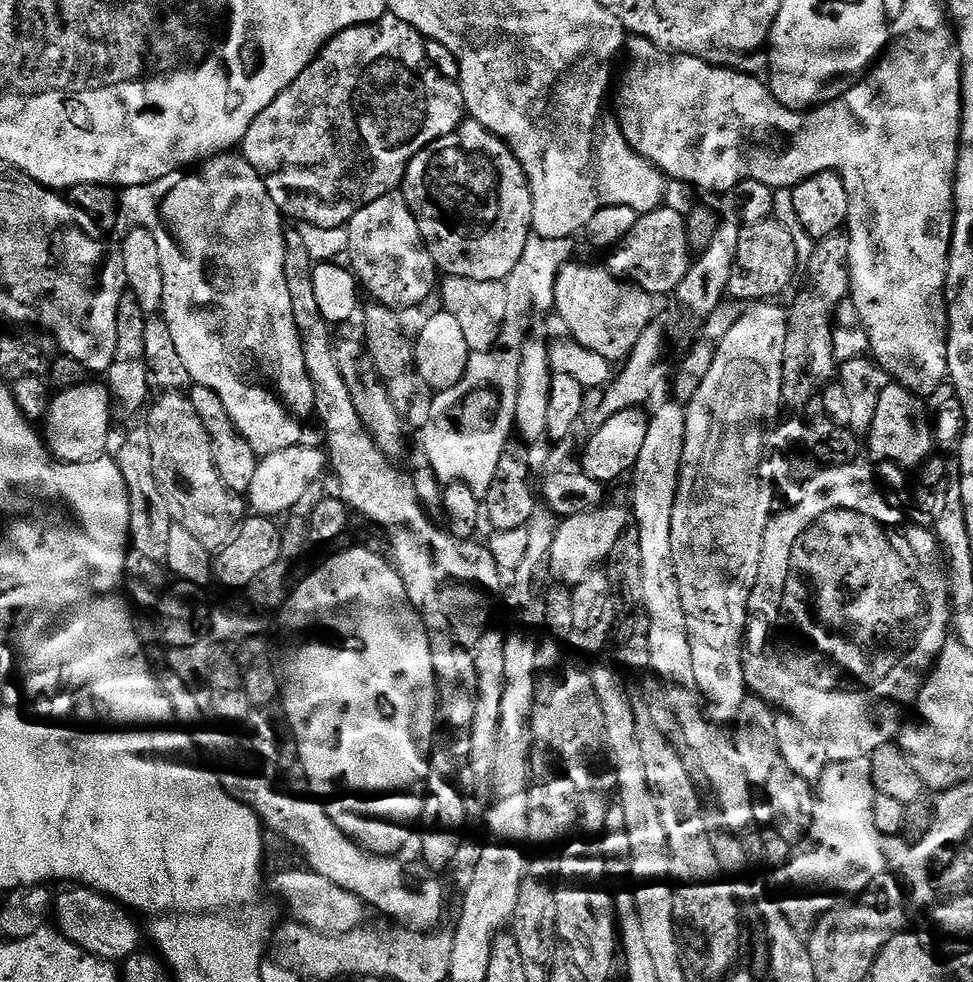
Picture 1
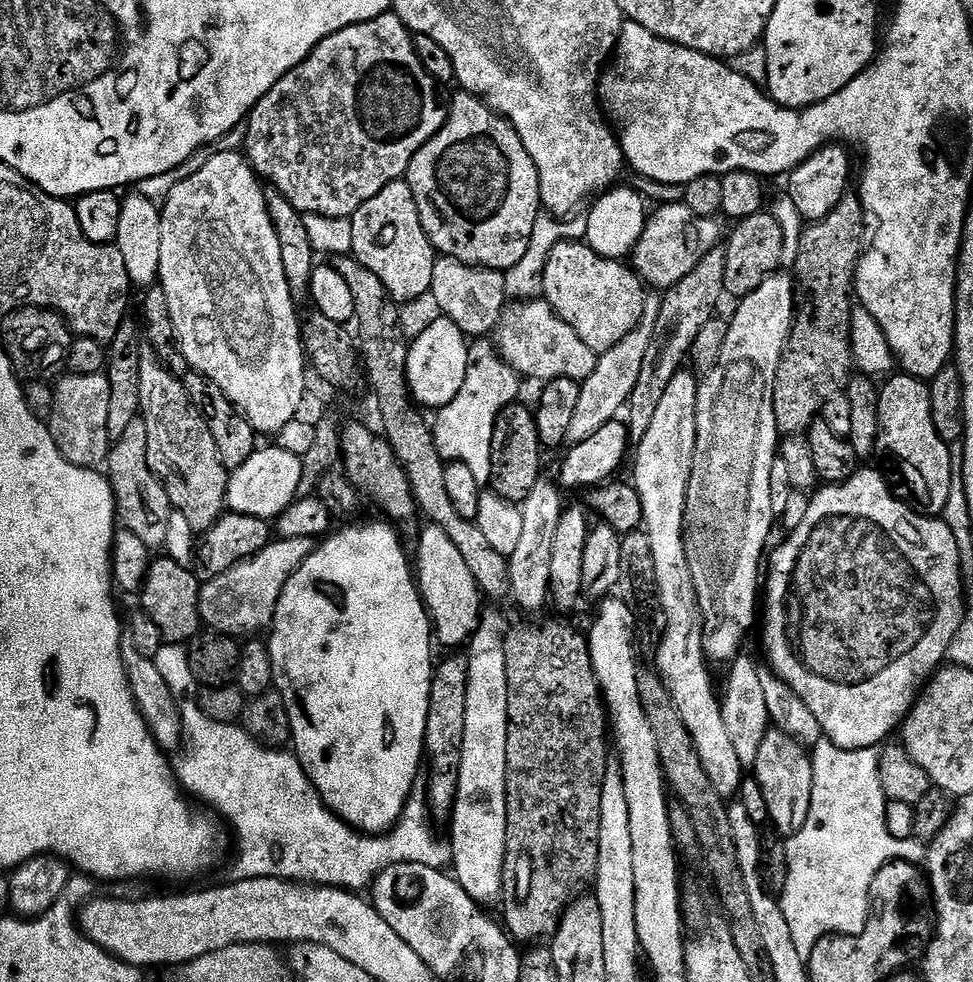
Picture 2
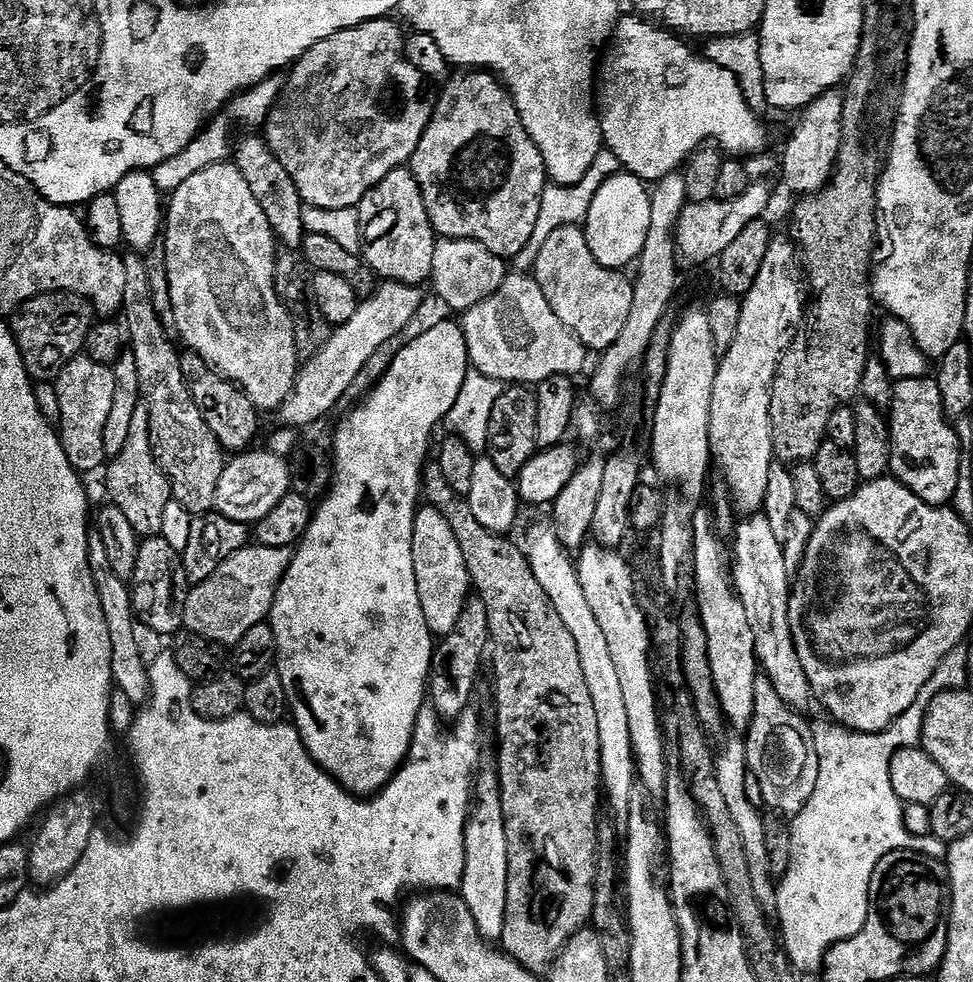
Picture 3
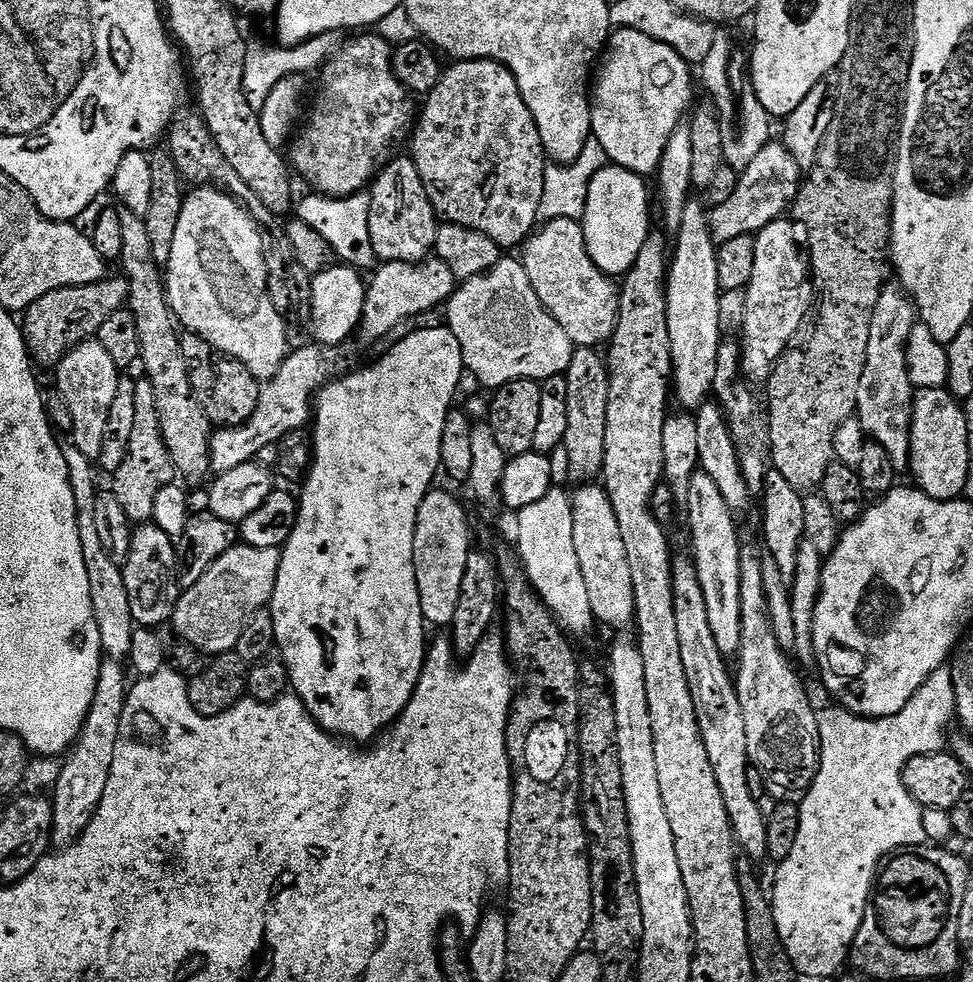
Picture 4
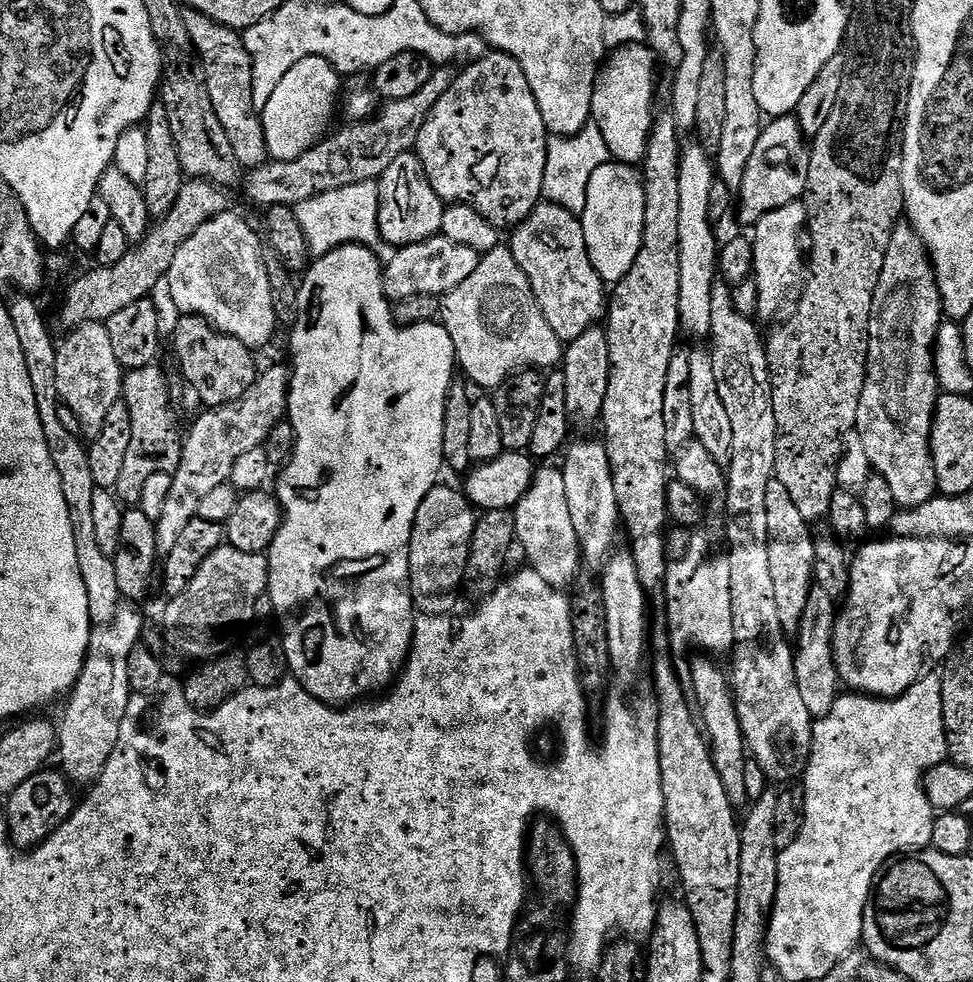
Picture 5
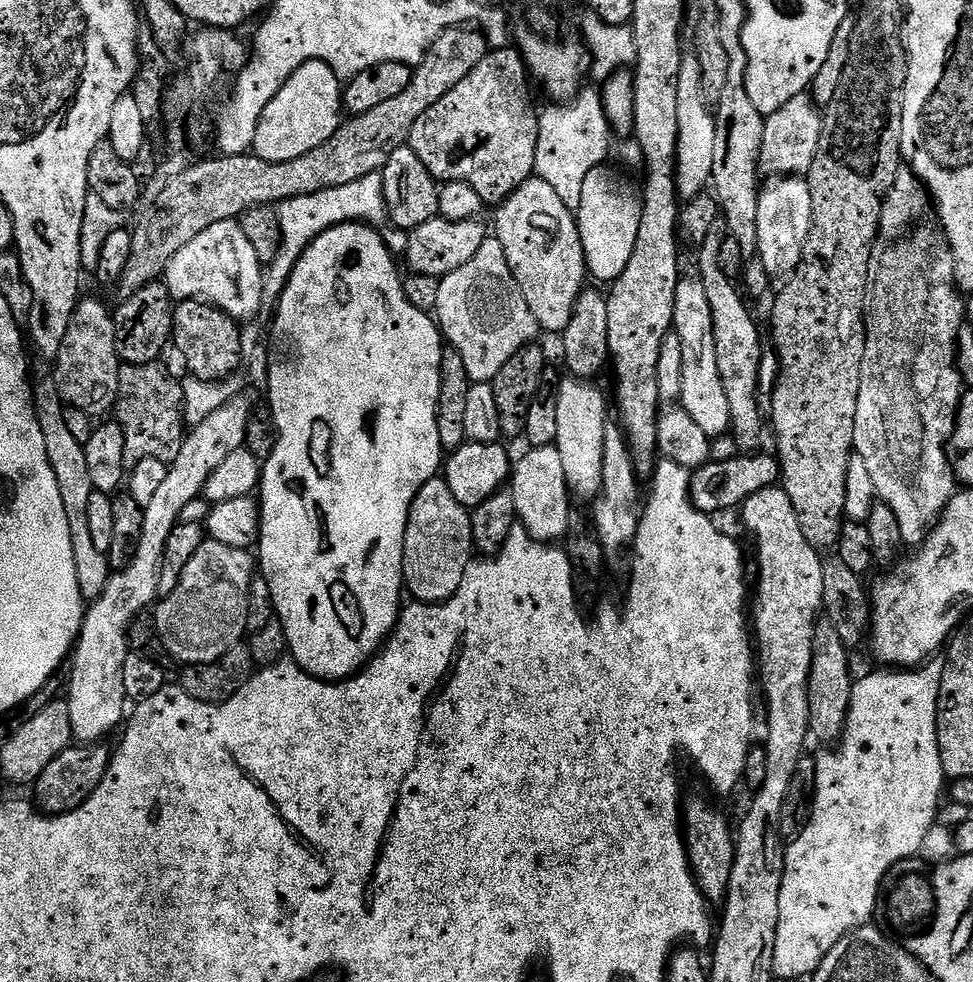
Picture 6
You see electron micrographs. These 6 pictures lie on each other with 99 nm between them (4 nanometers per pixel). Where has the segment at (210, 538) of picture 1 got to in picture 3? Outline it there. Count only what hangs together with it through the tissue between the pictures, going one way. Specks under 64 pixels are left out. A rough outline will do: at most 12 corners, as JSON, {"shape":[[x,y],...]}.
{"shape":[[124,256],[126,336],[150,446],[193,517],[215,509],[226,453],[154,311],[144,256]]}

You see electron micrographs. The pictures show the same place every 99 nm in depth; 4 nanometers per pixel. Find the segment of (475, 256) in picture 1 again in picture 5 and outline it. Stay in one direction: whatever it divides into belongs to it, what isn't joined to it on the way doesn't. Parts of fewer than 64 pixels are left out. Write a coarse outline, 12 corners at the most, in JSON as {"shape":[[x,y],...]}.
{"shape":[[490,50],[414,151],[434,194],[512,230],[544,194],[550,133]]}

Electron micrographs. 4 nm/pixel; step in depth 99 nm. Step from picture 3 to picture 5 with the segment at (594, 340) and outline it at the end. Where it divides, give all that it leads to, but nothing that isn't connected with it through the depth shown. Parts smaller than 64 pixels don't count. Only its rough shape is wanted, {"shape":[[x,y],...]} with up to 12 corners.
{"shape":[[541,202],[510,247],[567,342],[607,317],[577,213]]}

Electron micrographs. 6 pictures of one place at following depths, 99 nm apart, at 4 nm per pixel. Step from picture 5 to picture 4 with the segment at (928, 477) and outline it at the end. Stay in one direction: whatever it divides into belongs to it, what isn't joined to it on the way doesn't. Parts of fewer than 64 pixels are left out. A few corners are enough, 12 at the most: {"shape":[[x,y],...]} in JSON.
{"shape":[[880,293],[855,415],[908,468],[916,306]]}

